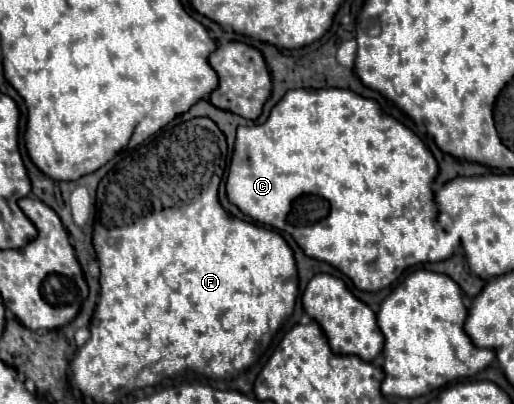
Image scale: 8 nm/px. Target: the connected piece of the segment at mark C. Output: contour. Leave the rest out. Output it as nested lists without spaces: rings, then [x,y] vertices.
[[[294,89],[294,91],[288,91],[274,105],[268,119],[262,125],[236,129],[234,153],[232,153],[232,161],[230,161],[228,177],[226,177],[226,195],[228,195],[230,203],[234,203],[250,219],[254,219],[262,225],[268,225],[280,233],[288,233],[308,257],[324,261],[336,269],[340,269],[340,265],[342,265],[342,273],[354,283],[356,289],[380,291],[380,289],[388,287],[390,283],[394,283],[408,267],[418,265],[418,263],[426,263],[426,261],[430,261],[430,263],[444,261],[460,245],[458,239],[452,239],[450,235],[442,233],[442,229],[436,227],[438,209],[434,205],[434,195],[430,189],[436,173],[438,173],[436,159],[424,147],[424,143],[408,127],[404,127],[400,121],[384,115],[376,101],[364,99],[348,89]]]

